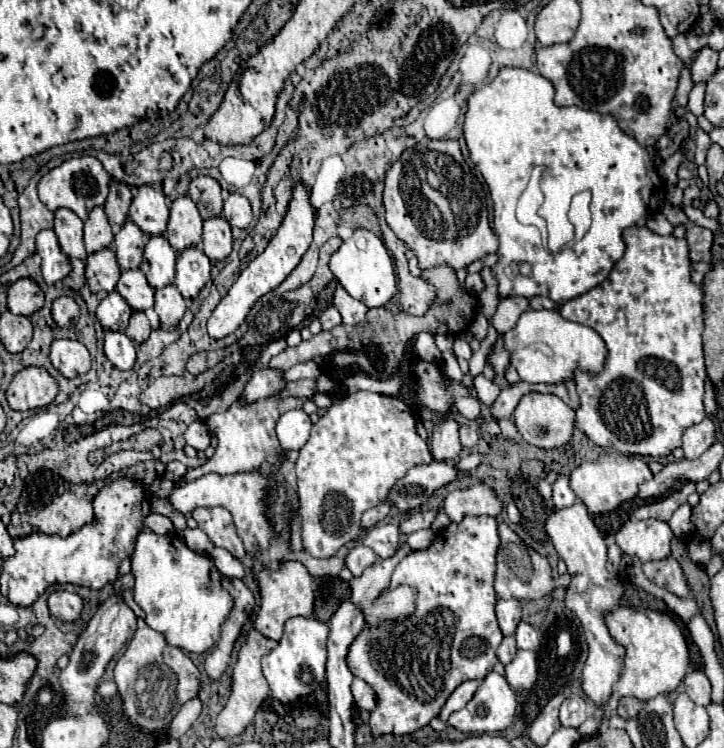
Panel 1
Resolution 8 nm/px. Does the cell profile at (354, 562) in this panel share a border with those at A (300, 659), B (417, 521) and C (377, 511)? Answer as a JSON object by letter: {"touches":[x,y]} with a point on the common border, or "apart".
{"A":"apart","B":"apart","C":"apart"}

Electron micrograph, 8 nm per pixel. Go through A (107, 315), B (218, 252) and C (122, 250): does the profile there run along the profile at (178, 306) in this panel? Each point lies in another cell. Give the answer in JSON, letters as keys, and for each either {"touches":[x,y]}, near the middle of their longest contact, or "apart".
{"A":"apart","B":"apart","C":"apart"}

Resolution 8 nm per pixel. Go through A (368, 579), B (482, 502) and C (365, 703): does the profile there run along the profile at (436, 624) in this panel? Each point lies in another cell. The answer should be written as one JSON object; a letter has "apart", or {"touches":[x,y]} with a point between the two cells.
{"A":{"touches":[395,589]},"B":{"touches":[472,515]},"C":{"touches":[372,691]}}

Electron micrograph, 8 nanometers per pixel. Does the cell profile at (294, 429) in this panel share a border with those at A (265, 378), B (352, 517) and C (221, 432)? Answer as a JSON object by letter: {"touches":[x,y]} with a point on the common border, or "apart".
{"A":"apart","B":{"touches":[307,439]},"C":{"touches":[276,424]}}

